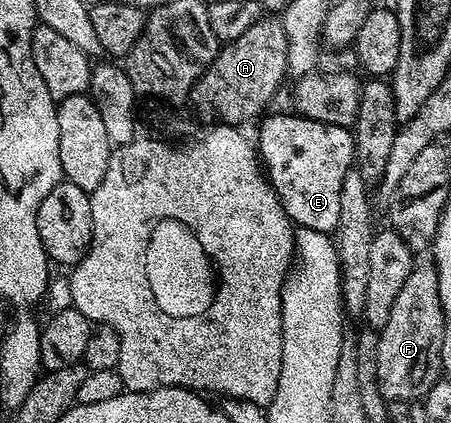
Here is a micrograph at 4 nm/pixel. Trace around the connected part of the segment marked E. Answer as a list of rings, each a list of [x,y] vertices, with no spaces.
[[[298,112],[290,113],[268,113],[258,123],[257,153],[292,223],[304,230],[331,234],[341,220],[341,184],[345,184],[345,176],[355,166],[354,133],[345,126],[318,122]]]

